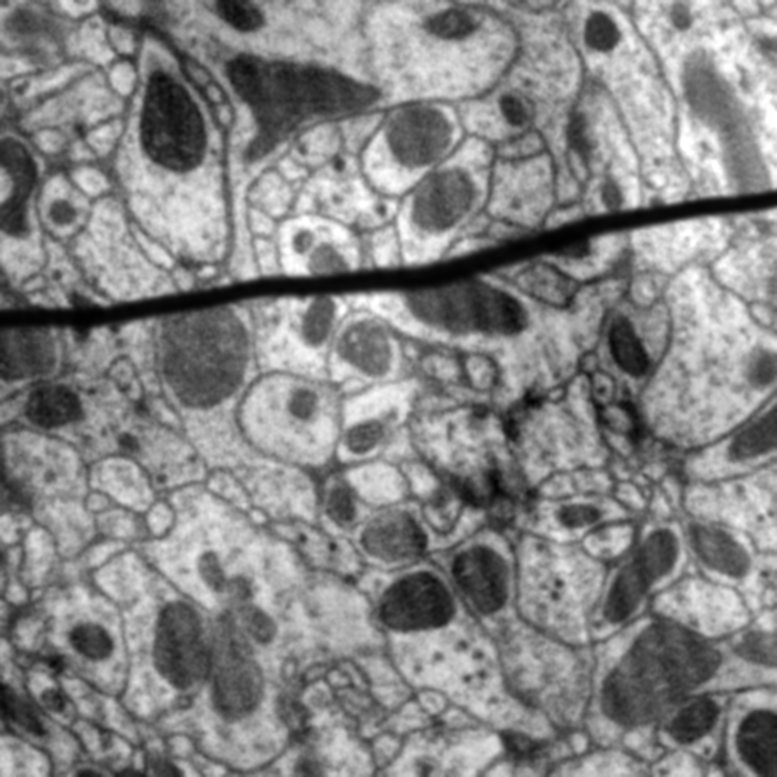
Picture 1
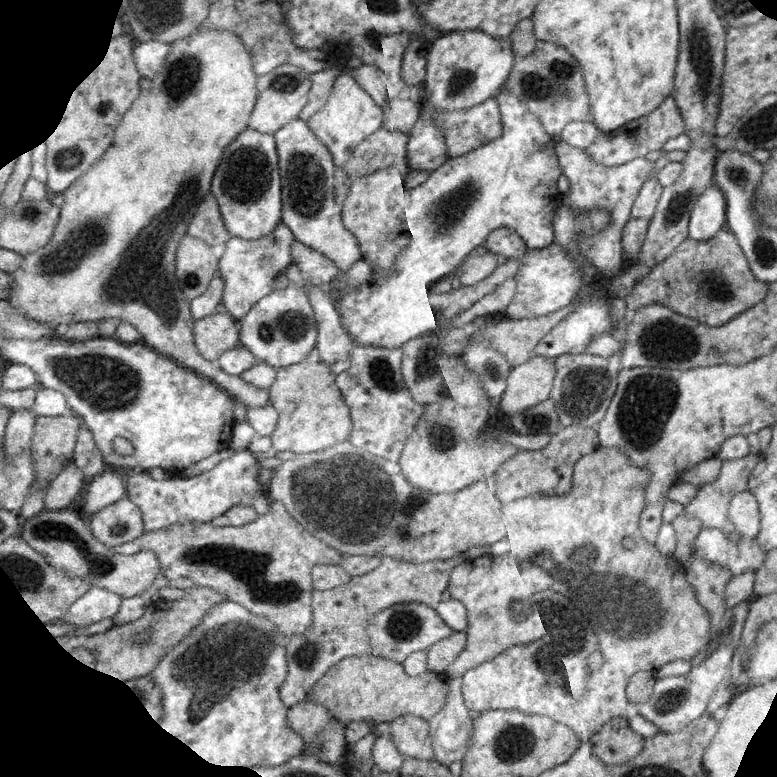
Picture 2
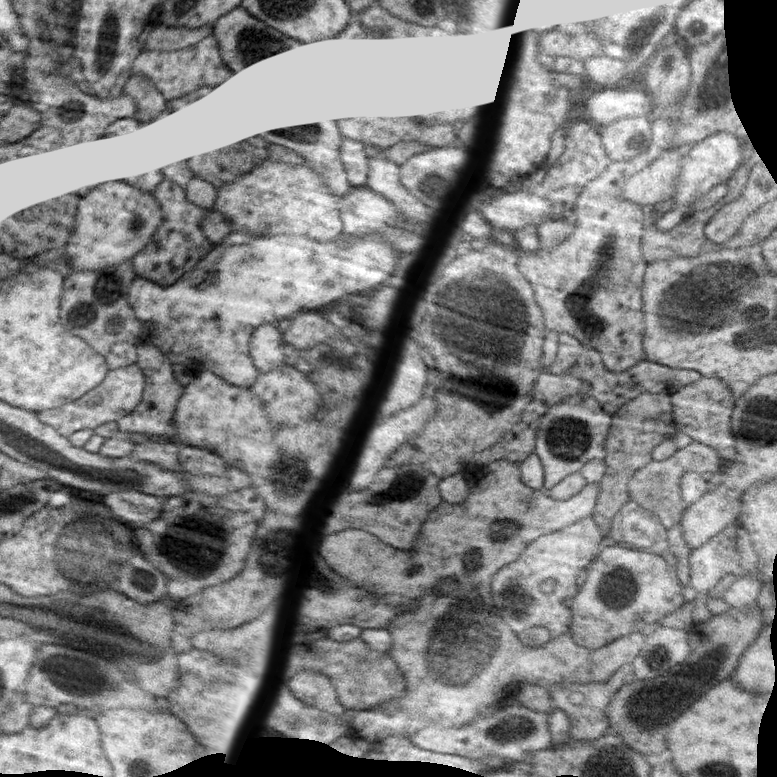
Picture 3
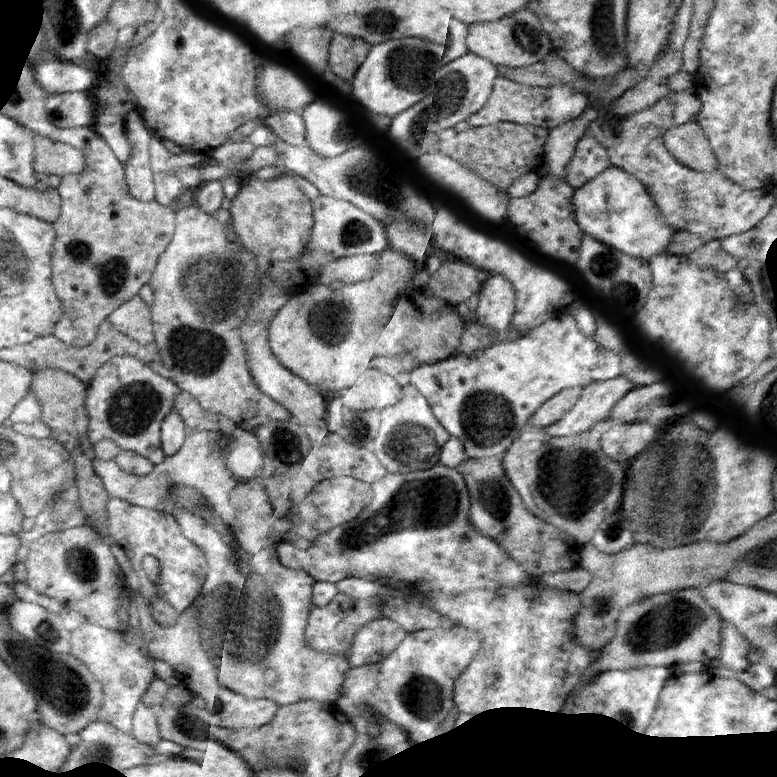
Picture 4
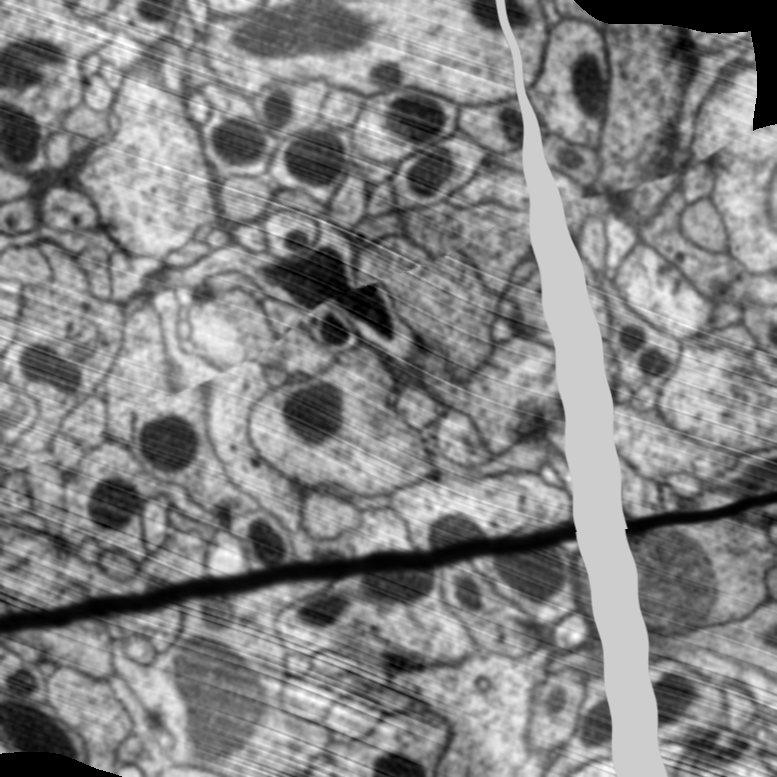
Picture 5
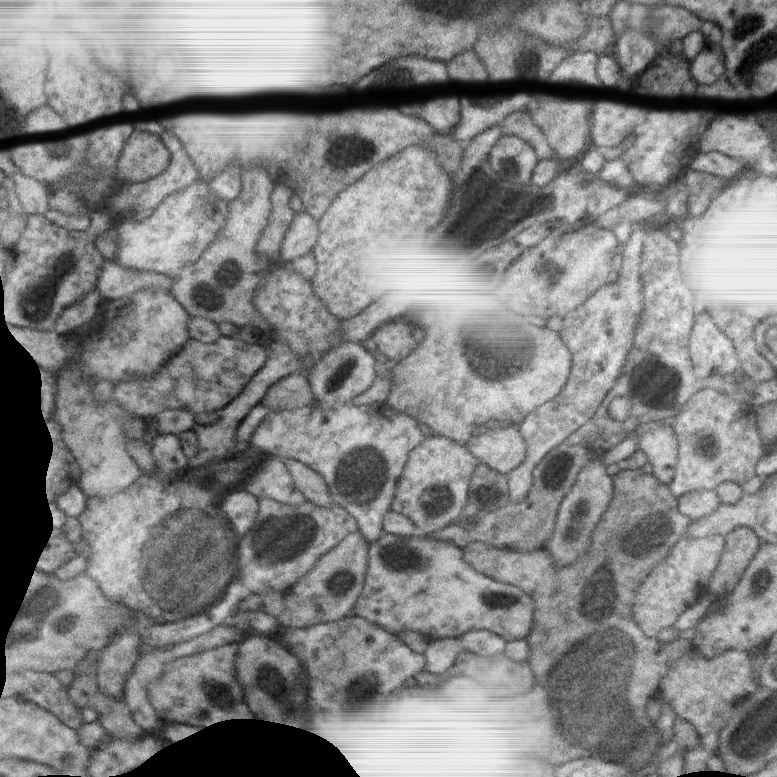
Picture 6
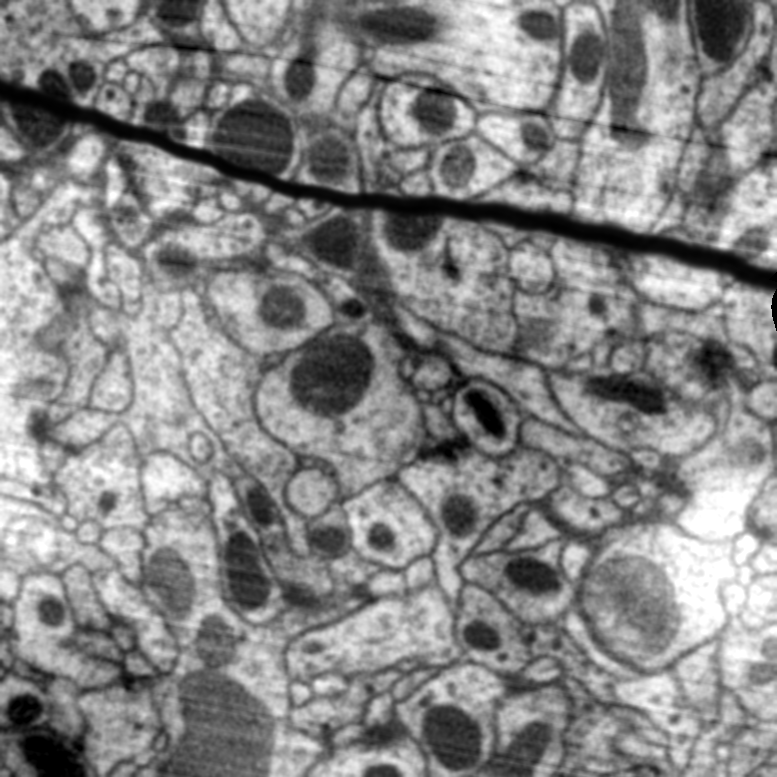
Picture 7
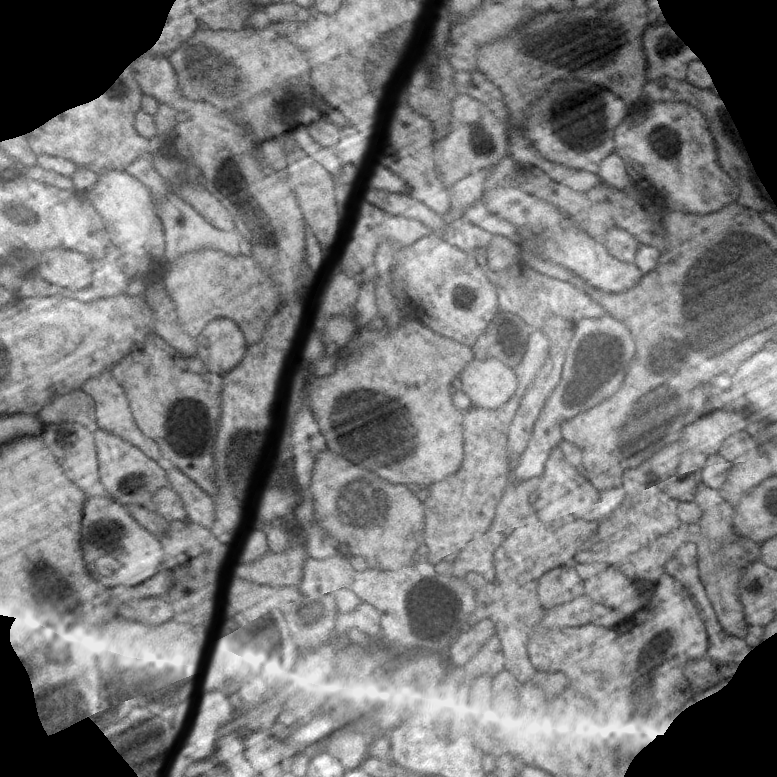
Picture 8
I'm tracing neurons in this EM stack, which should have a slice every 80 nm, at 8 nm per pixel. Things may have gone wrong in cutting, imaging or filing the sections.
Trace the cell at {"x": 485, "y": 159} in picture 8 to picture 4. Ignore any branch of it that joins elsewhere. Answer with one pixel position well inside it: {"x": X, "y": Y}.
{"x": 497, "y": 510}

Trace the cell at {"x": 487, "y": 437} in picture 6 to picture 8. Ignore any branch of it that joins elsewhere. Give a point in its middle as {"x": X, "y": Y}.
{"x": 488, "y": 382}

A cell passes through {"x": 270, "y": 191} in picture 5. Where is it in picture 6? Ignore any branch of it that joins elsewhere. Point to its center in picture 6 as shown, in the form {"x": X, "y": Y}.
{"x": 565, "y": 126}

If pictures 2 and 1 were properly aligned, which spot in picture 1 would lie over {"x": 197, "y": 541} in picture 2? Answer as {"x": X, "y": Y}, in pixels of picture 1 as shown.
{"x": 88, "y": 296}

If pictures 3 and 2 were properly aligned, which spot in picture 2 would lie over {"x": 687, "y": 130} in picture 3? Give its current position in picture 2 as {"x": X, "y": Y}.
{"x": 83, "y": 575}

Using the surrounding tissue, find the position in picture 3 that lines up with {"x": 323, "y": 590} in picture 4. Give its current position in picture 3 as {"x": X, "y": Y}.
{"x": 381, "y": 635}

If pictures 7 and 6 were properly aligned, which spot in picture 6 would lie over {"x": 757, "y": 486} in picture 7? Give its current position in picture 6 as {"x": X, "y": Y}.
{"x": 65, "y": 435}

